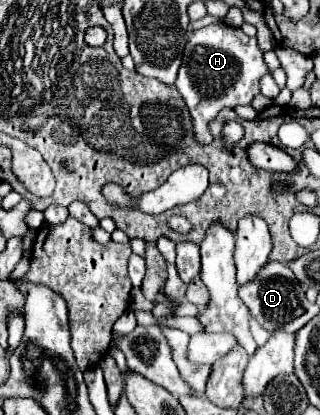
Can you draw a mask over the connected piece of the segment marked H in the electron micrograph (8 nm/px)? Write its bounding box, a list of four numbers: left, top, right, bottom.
[175,21,269,145]

